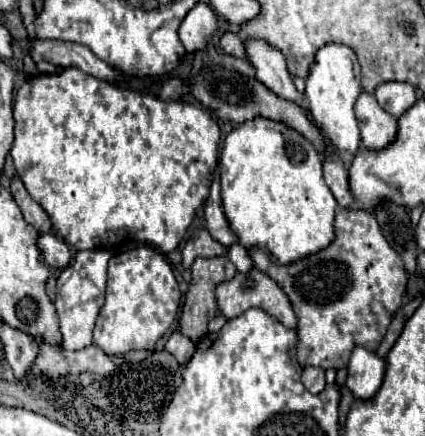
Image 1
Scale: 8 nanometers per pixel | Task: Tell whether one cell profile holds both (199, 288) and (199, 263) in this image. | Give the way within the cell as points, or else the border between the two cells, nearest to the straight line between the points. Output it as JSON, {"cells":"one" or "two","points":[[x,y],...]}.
{"cells":"one","points":[[206,276]]}

